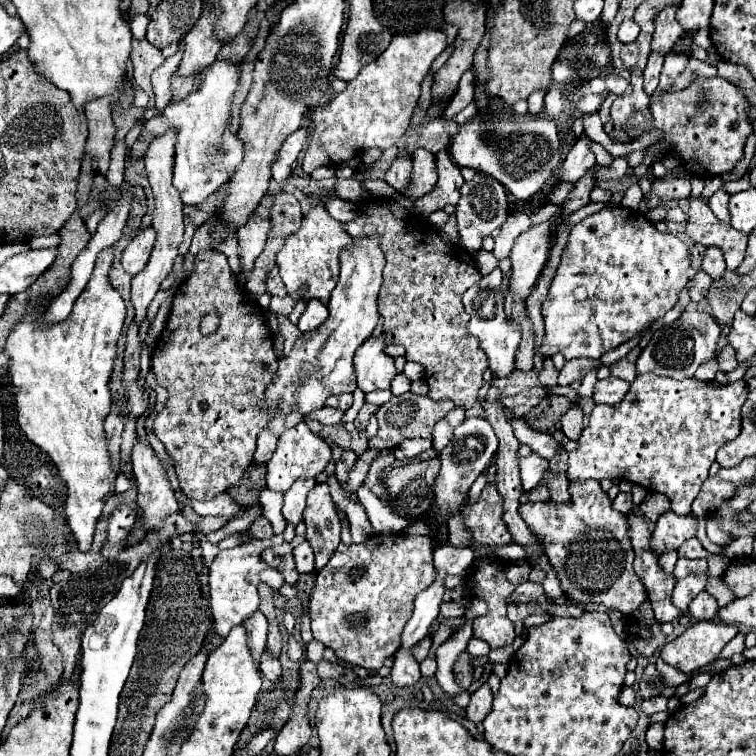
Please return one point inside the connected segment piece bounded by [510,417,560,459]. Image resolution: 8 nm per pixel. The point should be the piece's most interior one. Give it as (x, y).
(540, 443)

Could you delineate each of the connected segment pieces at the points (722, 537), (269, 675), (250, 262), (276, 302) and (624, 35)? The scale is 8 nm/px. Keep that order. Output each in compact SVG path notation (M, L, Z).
M710 515L710 517L708 517L708 525L706 525L706 529L708 529L708 539L710 539L712 543L724 545L728 539L734 539L734 537L728 535L728 533L724 533L724 531L720 531L718 521L720 521L720 519L718 519L716 515Z
M266 649L266 651L262 653L262 657L260 657L260 673L262 673L268 681L272 681L272 683L276 683L276 681L280 679L280 675L282 675L282 667L280 667L278 657L276 657L276 655L270 655L268 649Z
M252 213L250 219L242 227L238 227L236 235L242 271L250 271L254 267L254 259L262 253L270 227L272 227L270 219L262 219L256 213Z
M286 295L286 297L272 297L270 299L270 307L268 307L268 311L270 313L280 313L280 315L290 315L290 311L292 311L292 307L296 305L296 297L290 297L290 295Z
M632 19L622 21L622 25L620 25L620 29L618 29L618 39L620 39L622 43L632 43L636 37L638 37L638 25L636 25Z

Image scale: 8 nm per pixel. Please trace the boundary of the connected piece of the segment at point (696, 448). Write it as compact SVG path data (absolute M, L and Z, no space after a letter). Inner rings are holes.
M652 373L638 375L630 385L628 395L618 405L596 405L588 427L578 439L578 449L568 455L568 481L630 481L644 487L646 491L656 491L672 501L672 511L676 515L688 515L690 505L696 499L704 479L708 477L710 465L716 461L716 451L728 441L736 439L742 429L742 405L746 401L748 389L744 381L728 383L724 387L710 387L698 379L674 381L668 377L656 377Z

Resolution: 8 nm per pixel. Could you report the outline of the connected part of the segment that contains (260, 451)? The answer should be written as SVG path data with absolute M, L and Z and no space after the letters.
M268 429L260 431L258 435L258 445L256 445L256 451L254 451L254 463L256 465L262 465L262 463L268 463L274 449L276 449L276 443L278 443L278 437L272 435Z

